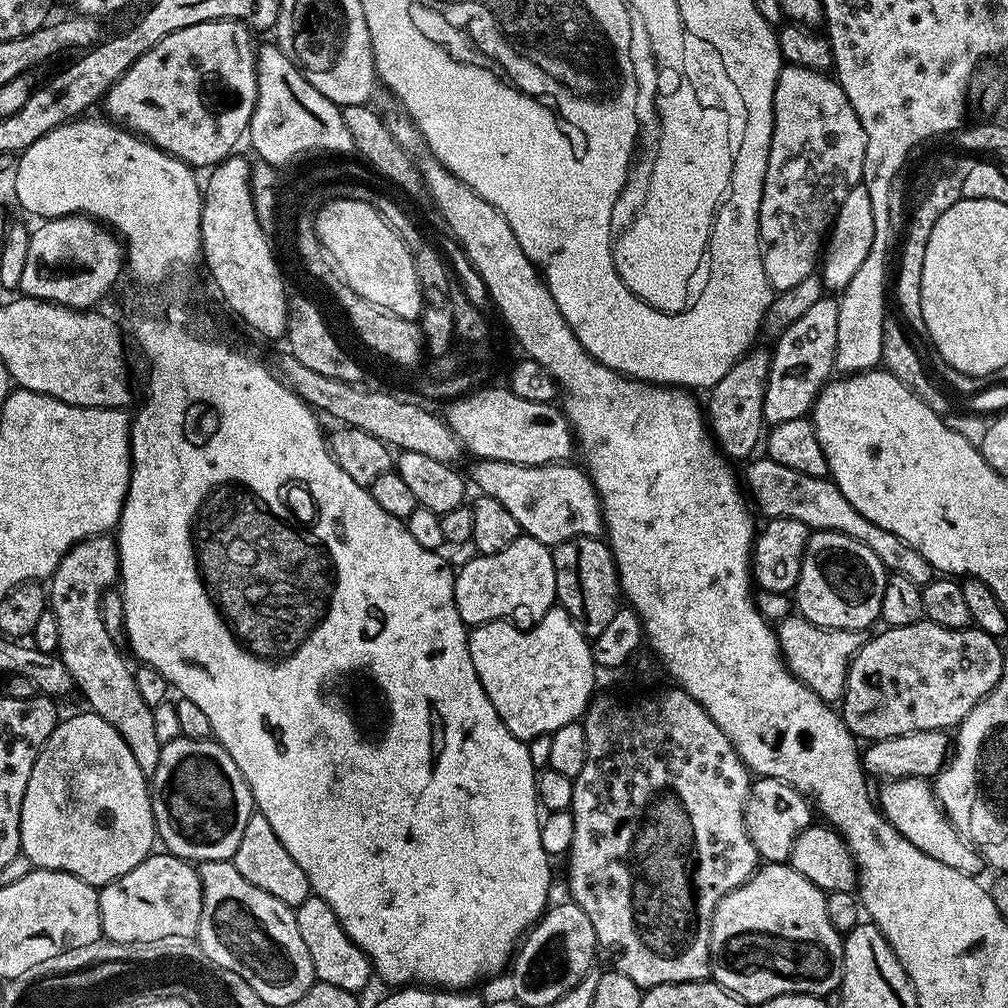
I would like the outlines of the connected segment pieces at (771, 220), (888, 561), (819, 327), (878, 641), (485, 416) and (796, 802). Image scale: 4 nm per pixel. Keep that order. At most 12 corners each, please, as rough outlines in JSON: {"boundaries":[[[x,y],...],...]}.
{"boundaries":[[[785,63],[758,202],[776,292],[817,271],[864,179],[866,134],[831,75]],[[767,458],[742,484],[755,511],[846,534],[918,586],[934,569],[862,518],[831,478]],[[838,303],[775,341],[764,422],[802,418],[836,368]],[[978,627],[867,637],[838,704],[861,741],[955,729],[1000,681]],[[480,386],[447,401],[473,457],[526,466],[574,452],[555,403]],[[751,781],[744,829],[761,861],[787,861],[814,812],[786,782]]]}

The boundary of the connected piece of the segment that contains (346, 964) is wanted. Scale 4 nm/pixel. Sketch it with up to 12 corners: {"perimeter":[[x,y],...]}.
{"perimeter":[[310,894],[294,911],[316,980],[360,994],[366,953]]}

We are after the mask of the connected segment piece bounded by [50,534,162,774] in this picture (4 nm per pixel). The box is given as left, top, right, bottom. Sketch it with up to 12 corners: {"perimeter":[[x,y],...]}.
{"perimeter":[[111,535],[78,542],[50,578],[58,655],[87,707],[151,774],[153,705],[106,634]]}

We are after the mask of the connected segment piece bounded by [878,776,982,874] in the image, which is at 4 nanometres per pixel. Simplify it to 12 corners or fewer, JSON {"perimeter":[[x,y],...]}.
{"perimeter":[[889,779],[878,808],[918,850],[979,873],[927,779]]}

